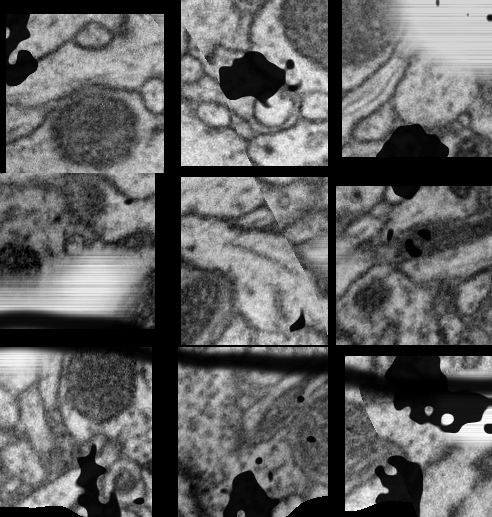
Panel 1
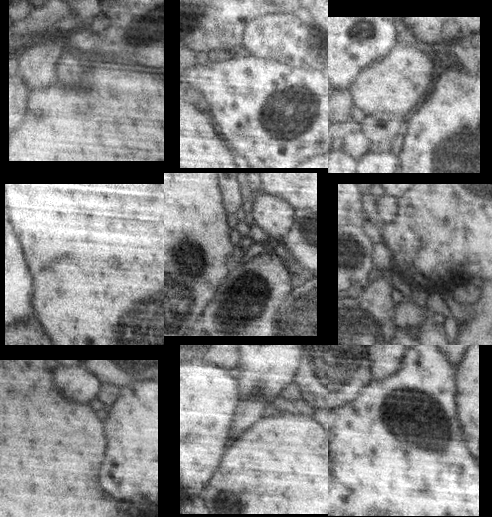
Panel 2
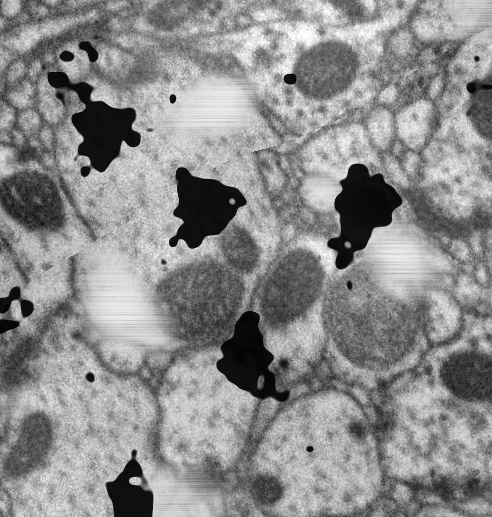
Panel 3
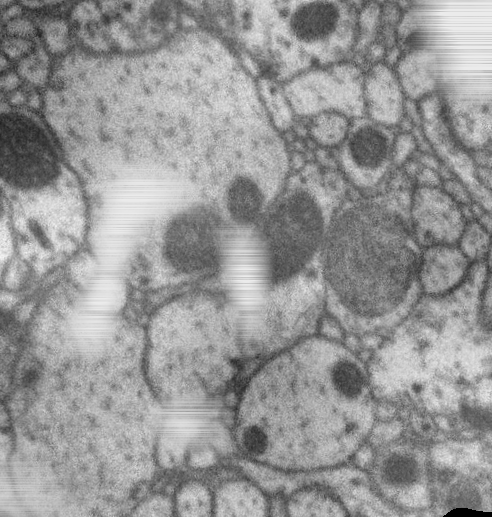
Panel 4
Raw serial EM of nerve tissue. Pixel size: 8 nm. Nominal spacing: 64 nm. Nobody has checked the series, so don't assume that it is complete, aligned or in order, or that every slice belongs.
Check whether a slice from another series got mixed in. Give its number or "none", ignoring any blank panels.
1

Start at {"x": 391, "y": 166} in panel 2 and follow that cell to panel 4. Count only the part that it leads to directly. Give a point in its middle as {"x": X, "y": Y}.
{"x": 419, "y": 69}

